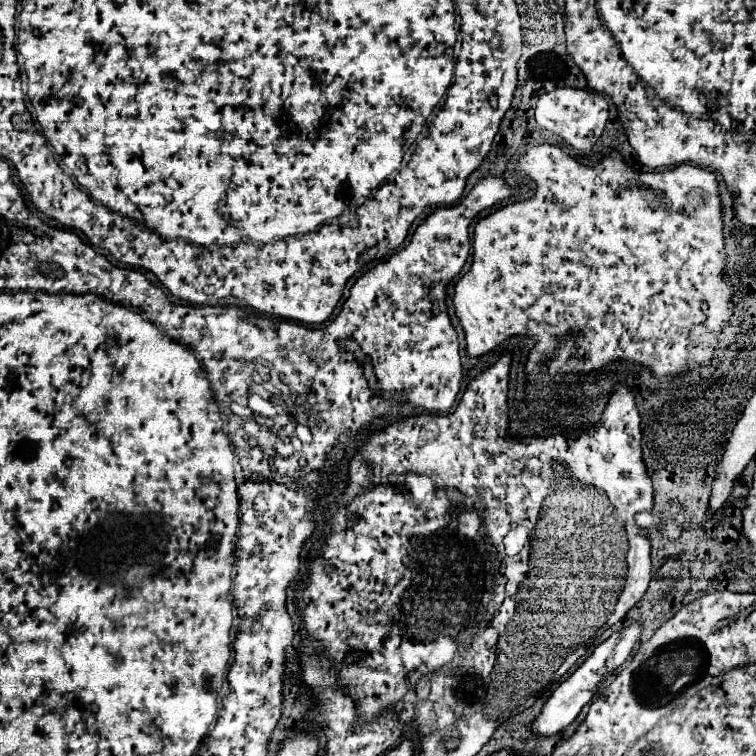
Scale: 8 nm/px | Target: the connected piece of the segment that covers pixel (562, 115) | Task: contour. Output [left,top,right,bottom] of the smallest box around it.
[535,87,609,153]

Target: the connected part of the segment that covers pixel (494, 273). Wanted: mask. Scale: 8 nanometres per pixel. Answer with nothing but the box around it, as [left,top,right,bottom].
[455,144,733,383]

